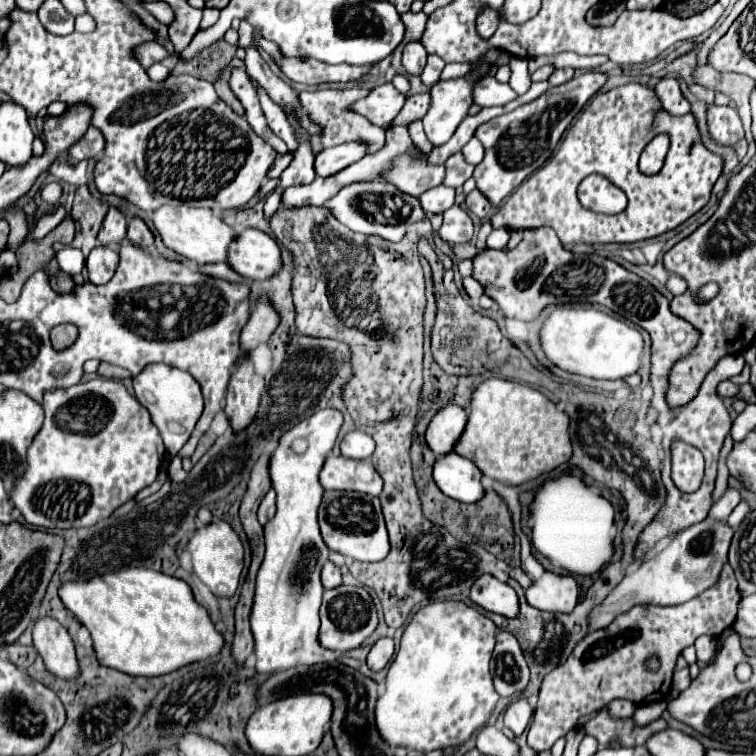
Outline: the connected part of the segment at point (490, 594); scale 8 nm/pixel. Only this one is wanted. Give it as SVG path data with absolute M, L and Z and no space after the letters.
M491 574L479 576L473 582L473 588L469 590L469 598L477 606L501 614L505 618L515 618L519 614L519 600L515 590L505 582L499 582Z

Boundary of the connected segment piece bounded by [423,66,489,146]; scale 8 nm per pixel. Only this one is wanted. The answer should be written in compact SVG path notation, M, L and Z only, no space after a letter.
M483 66L463 78L443 80L431 88L433 102L431 102L427 116L423 118L425 134L431 144L435 144L435 146L445 144L453 136L453 132L461 124L461 120L467 116L469 106L473 104L473 100L471 100L473 84L481 76L485 76L487 70L489 70L489 66Z

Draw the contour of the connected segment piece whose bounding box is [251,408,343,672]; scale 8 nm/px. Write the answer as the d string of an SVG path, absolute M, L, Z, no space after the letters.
M321 410L313 416L305 418L297 426L289 428L275 448L275 452L269 458L269 474L271 484L277 492L277 512L269 524L265 524L265 556L263 564L257 572L257 592L255 592L255 604L251 612L251 630L255 636L255 656L257 656L257 672L277 672L287 670L291 664L299 662L301 654L317 654L323 652L317 634L319 634L319 606L323 596L323 586L319 580L321 568L327 562L329 548L323 542L319 534L317 524L317 508L321 504L323 486L319 484L319 472L323 468L323 462L327 454L331 452L339 428L343 424L343 416L337 410Z

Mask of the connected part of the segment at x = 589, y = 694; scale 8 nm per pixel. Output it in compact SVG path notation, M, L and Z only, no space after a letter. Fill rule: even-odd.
M725 564L713 588L701 592L693 600L679 606L637 606L623 612L605 630L587 634L571 652L563 666L557 666L543 680L533 722L529 726L529 746L533 750L549 750L561 736L573 730L579 718L601 710L617 698L631 700L637 706L665 700L671 690L675 660L683 648L695 644L703 634L719 636L735 622L737 602L741 594L733 568ZM655 656L659 670L649 670L647 660Z

